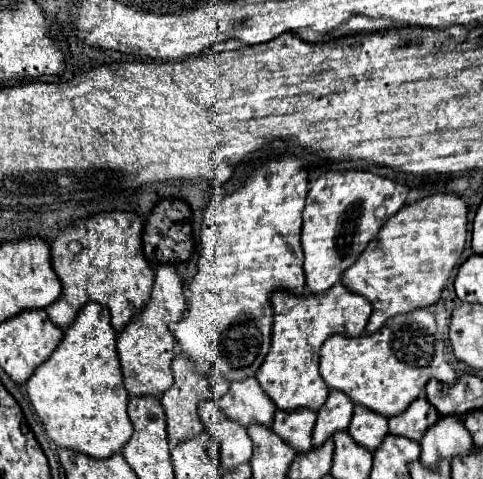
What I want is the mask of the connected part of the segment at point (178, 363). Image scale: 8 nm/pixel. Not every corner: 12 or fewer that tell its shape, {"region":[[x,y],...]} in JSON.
{"region":[[187,358],[173,360],[161,396],[169,444],[203,432],[197,404],[221,400],[225,378],[203,378]]}

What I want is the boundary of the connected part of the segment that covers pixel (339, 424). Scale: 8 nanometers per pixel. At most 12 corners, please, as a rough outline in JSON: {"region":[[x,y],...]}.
{"region":[[331,390],[317,414],[313,448],[345,432],[354,403],[340,390]]}

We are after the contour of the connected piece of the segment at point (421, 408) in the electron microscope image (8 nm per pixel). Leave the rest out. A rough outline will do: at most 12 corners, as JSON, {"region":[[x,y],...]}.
{"region":[[421,394],[407,414],[391,418],[389,434],[421,442],[439,420]]}

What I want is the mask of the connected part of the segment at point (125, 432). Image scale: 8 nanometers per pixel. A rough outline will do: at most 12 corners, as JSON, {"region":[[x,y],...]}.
{"region":[[79,310],[27,396],[57,448],[119,454],[133,434],[115,330]]}

